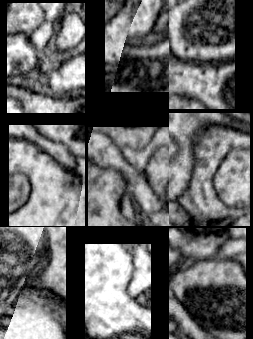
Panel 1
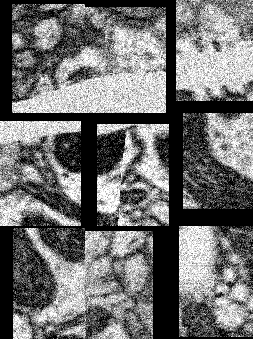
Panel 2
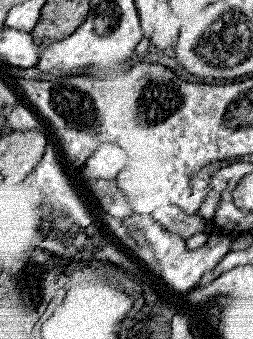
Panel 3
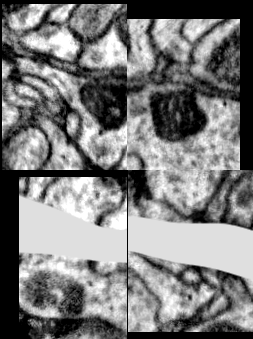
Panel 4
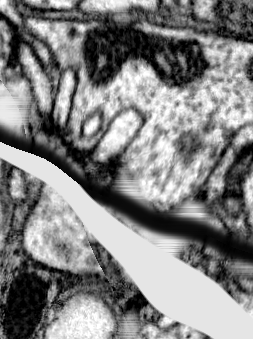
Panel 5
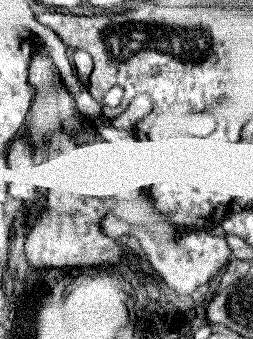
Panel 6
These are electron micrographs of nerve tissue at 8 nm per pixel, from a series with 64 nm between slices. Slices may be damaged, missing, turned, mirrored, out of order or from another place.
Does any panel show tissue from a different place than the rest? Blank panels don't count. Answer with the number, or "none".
2

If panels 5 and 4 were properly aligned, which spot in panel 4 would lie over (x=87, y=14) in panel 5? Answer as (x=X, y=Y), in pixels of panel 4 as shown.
(x=91, y=65)

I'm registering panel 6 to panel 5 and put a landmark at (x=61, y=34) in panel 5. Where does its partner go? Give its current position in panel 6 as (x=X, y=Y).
(x=68, y=32)

